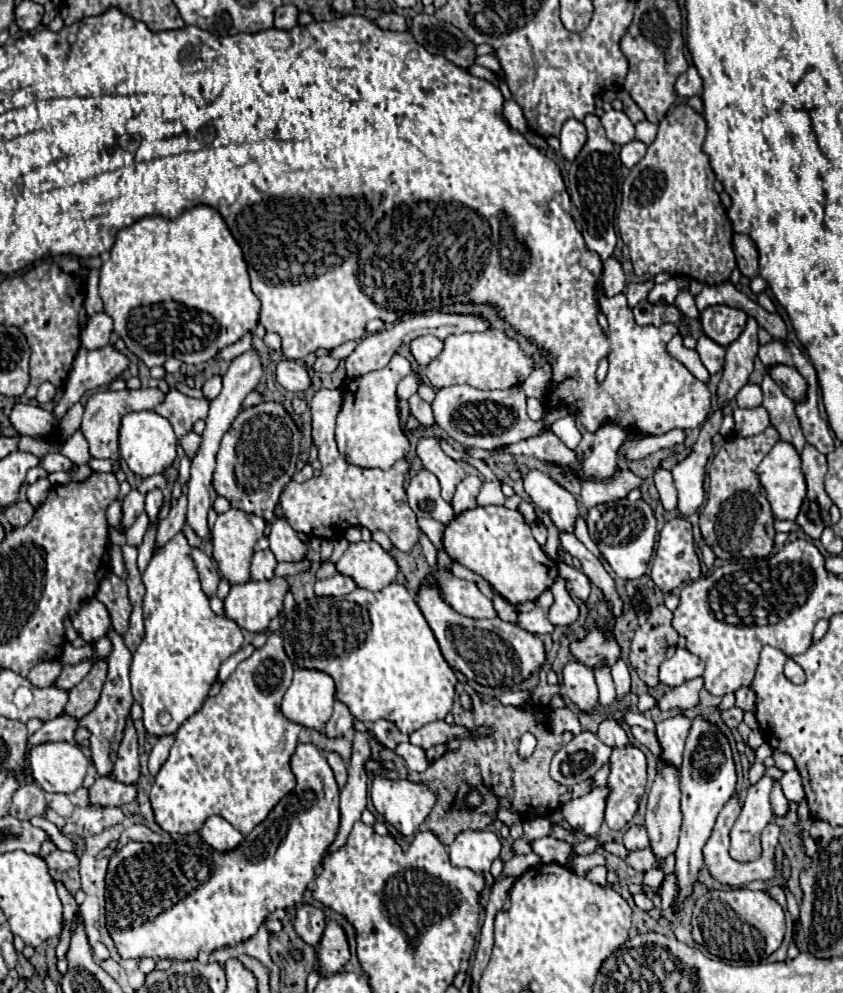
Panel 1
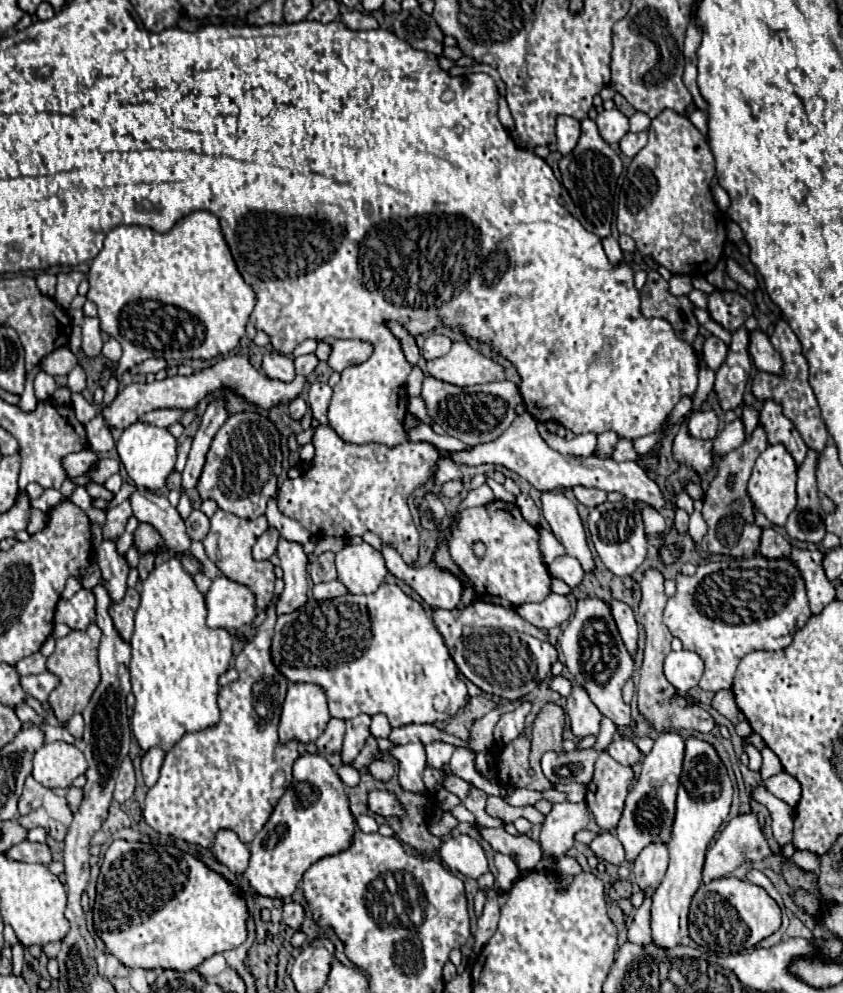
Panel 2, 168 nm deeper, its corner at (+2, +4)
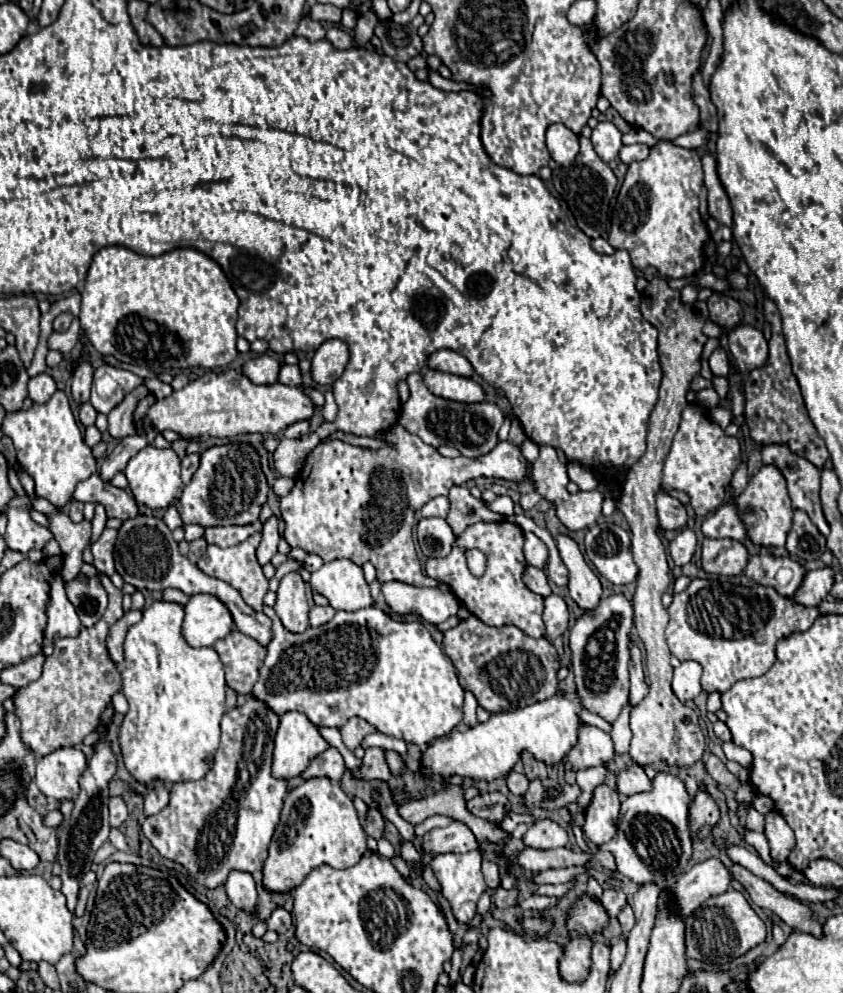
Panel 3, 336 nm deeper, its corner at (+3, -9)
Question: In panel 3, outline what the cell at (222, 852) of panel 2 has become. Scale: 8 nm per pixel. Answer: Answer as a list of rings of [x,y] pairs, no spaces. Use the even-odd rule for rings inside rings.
[[[230,871],[224,883],[224,889],[230,897],[230,901],[244,909],[244,911],[254,911],[256,907],[256,883],[250,873],[246,871]]]

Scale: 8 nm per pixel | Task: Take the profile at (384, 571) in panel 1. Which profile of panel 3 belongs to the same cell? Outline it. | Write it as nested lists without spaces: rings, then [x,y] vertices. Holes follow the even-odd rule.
[[[336,559],[324,563],[310,579],[312,591],[328,597],[334,609],[358,611],[374,605],[370,585],[364,579],[364,571],[350,559]]]

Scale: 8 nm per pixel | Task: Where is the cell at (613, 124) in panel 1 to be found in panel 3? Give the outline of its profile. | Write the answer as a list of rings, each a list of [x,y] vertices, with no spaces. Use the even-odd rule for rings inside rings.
[[[604,121],[604,123],[598,123],[598,127],[592,131],[592,143],[594,143],[594,149],[596,153],[608,163],[612,159],[618,157],[618,151],[622,147],[622,133],[616,129],[614,123],[610,121]]]

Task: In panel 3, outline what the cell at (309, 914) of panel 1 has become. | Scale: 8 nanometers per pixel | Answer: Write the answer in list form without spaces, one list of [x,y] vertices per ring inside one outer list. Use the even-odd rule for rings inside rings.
[[[278,907],[278,909],[272,913],[272,917],[268,919],[268,927],[274,929],[278,935],[286,933],[286,931],[292,927],[292,917],[290,917],[290,913],[288,913],[286,909]]]

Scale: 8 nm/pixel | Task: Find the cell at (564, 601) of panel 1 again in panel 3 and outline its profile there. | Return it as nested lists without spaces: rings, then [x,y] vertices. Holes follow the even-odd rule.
[[[550,595],[544,599],[544,625],[546,625],[546,639],[554,641],[568,629],[568,607],[562,597]]]

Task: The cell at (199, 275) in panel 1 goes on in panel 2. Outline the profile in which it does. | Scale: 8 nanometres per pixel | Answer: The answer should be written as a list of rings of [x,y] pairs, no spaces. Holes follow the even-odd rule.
[[[203,210],[191,212],[167,234],[157,234],[143,226],[113,228],[105,236],[105,244],[95,256],[87,280],[87,300],[91,300],[99,310],[101,330],[113,336],[123,348],[123,356],[119,360],[121,370],[157,356],[177,362],[195,358],[213,360],[215,356],[225,356],[239,344],[245,334],[247,318],[255,306],[255,292],[237,272],[221,234],[219,220],[211,212]]]

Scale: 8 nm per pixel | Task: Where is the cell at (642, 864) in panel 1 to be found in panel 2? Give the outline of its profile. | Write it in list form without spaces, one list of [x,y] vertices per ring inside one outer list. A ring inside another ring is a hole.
[[[601,832],[595,836],[595,840],[589,844],[589,848],[595,852],[597,858],[611,862],[611,864],[623,864],[625,856],[623,856],[623,846],[621,842],[611,834],[611,832]]]

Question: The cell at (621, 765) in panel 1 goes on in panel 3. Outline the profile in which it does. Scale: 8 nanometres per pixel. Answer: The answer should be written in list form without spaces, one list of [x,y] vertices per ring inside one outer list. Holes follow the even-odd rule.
[[[606,783],[598,785],[586,809],[586,823],[582,827],[584,835],[596,845],[608,843],[618,829],[616,827],[618,811],[620,811],[618,791],[610,789]]]

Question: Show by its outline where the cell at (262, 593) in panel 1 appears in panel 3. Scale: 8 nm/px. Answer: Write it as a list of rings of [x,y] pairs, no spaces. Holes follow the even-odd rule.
[[[194,595],[184,611],[182,631],[192,647],[212,647],[236,627],[228,607],[214,595]]]

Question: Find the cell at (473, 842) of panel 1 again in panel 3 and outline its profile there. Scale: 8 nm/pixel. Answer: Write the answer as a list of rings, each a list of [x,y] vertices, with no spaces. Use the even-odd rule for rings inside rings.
[[[478,851],[444,853],[436,855],[430,863],[442,887],[442,893],[450,901],[460,923],[472,921],[472,917],[476,915],[476,903],[488,889],[480,871],[480,863],[482,855]]]

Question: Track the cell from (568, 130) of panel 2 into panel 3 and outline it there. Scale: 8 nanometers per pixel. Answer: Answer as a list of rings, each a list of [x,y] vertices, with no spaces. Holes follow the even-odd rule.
[[[556,123],[556,125],[548,127],[546,145],[548,145],[548,151],[550,151],[552,159],[558,165],[564,165],[564,167],[568,167],[578,155],[578,135],[574,135],[562,123]]]

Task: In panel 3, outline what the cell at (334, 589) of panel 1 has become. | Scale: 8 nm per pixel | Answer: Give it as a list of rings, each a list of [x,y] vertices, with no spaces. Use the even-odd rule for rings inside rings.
[[[314,605],[314,607],[310,609],[310,625],[312,625],[312,627],[320,627],[322,623],[328,623],[328,621],[334,617],[334,613],[336,613],[336,609],[330,607],[330,605],[326,605],[326,607]]]

